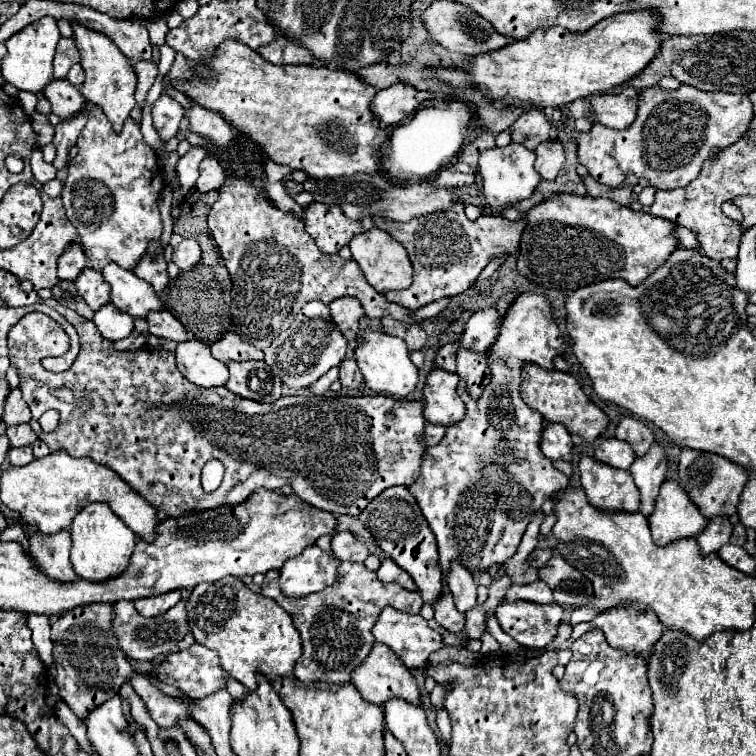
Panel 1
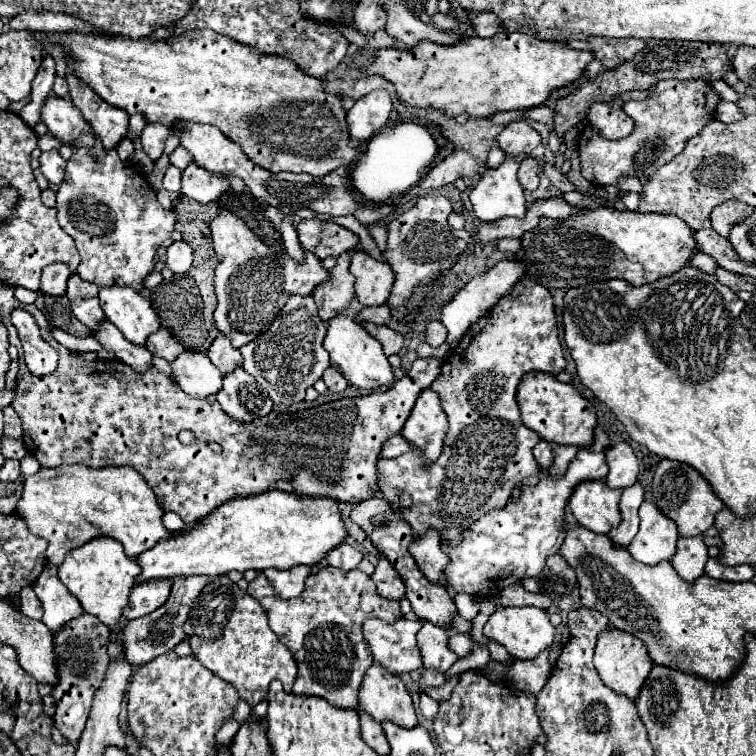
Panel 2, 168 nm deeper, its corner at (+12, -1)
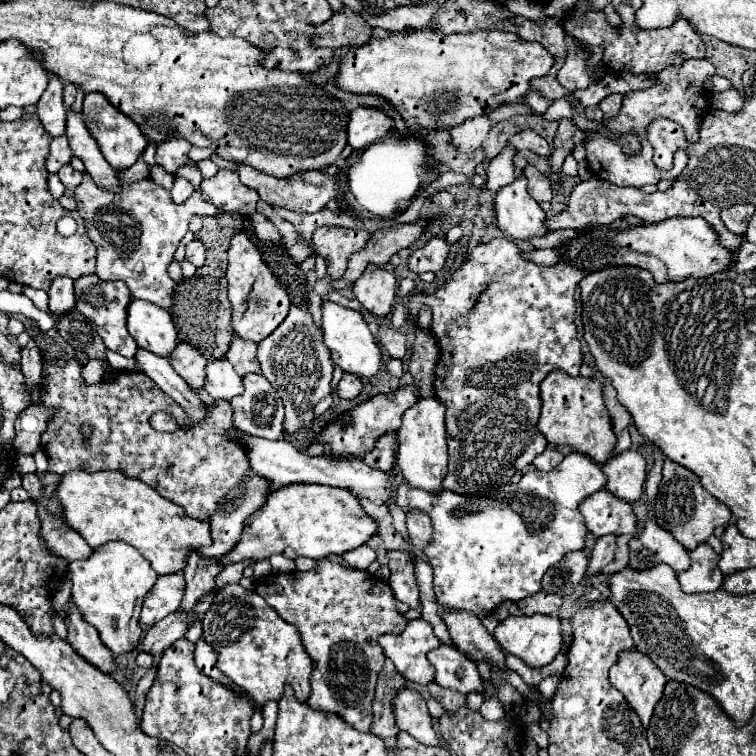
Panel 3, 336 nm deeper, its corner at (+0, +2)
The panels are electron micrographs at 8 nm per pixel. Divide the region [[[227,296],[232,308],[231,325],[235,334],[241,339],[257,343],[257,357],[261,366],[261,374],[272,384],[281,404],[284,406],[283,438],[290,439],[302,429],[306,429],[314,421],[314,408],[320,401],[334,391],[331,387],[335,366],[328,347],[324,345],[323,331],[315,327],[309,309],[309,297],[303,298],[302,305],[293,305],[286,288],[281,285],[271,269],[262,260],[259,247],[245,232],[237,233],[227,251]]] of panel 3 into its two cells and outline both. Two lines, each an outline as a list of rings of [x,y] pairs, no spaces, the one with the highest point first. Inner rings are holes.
[[[243,231],[237,233],[237,236],[231,240],[227,251],[225,278],[227,296],[232,308],[231,325],[235,334],[241,339],[257,344],[271,336],[281,320],[288,316],[291,306],[290,296],[262,260],[259,247]]]
[[[309,297],[302,305],[291,304],[288,316],[281,320],[275,332],[257,344],[261,374],[272,384],[284,406],[283,438],[290,439],[314,421],[314,408],[334,391],[331,387],[335,366],[328,347],[324,345],[323,331],[315,327],[309,309]]]

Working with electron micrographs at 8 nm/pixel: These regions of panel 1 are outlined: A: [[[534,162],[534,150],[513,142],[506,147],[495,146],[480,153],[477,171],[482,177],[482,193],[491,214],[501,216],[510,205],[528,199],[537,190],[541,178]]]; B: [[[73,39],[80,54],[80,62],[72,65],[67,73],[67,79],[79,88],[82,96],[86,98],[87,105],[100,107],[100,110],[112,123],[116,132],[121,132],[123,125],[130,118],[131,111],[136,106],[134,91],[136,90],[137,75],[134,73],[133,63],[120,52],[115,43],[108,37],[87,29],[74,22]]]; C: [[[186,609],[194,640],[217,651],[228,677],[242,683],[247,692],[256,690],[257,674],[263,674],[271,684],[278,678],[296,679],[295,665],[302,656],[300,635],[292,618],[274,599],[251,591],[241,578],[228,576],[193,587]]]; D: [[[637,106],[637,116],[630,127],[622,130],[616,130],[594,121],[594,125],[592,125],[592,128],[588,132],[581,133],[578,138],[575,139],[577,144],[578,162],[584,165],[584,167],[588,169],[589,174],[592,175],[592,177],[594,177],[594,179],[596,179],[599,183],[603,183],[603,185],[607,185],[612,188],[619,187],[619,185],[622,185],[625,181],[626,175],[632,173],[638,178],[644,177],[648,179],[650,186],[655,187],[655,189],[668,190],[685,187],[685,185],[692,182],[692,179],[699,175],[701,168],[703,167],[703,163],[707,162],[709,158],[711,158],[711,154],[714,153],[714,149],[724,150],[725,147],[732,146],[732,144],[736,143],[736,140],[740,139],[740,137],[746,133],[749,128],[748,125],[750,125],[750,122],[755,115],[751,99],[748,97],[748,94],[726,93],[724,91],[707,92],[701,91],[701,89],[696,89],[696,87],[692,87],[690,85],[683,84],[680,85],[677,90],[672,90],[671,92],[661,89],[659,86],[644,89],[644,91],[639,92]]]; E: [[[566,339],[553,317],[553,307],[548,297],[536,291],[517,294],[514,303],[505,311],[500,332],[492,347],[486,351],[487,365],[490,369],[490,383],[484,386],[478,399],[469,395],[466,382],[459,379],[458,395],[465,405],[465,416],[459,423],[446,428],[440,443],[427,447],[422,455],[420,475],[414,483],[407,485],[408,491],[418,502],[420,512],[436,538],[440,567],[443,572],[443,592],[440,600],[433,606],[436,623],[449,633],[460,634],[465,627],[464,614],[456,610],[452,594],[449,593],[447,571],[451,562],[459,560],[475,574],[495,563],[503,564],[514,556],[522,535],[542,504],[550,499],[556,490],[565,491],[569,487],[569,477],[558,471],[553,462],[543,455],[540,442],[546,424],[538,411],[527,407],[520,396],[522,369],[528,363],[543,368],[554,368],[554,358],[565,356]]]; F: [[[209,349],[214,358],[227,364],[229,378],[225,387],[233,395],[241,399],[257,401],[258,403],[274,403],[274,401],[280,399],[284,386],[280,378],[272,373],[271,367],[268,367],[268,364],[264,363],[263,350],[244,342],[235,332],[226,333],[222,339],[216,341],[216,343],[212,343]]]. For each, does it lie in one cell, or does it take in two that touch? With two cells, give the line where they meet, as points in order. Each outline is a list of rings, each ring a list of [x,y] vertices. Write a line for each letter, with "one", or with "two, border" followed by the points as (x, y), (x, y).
A: one
B: two, border (79, 62), (83, 71), (83, 80), (80, 88)
C: one
D: one
E: one
F: two, border (262, 360), (233, 360), (227, 364)

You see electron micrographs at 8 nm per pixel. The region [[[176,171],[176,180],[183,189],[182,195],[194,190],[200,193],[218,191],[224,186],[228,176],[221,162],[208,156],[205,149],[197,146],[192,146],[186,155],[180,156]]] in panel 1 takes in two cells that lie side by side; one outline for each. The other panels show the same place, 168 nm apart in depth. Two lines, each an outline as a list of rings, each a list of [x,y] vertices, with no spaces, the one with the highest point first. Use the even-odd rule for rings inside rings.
[[[192,146],[184,156],[180,156],[176,164],[177,178],[183,189],[182,195],[197,190],[197,179],[200,176],[200,162],[207,157],[205,149]]]
[[[207,155],[207,157],[200,162],[200,176],[199,179],[197,179],[197,190],[200,191],[200,193],[218,191],[224,186],[227,176],[227,171],[222,168],[221,162]]]

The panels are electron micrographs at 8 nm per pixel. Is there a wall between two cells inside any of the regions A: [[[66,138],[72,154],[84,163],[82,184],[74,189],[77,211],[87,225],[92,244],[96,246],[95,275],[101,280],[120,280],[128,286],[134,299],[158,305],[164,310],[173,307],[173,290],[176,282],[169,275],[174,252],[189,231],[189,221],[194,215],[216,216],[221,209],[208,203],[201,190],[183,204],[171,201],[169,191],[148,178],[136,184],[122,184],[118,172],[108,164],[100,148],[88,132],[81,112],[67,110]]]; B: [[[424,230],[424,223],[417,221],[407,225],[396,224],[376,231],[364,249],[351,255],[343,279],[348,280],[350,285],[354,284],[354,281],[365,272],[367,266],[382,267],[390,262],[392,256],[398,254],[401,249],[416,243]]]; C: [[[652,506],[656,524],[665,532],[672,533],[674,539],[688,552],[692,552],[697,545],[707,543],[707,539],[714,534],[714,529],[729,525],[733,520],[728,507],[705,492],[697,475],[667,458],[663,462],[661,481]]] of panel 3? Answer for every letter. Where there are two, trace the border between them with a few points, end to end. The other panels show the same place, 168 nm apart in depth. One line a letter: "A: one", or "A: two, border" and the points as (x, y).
A: two, border (84, 172), (103, 190), (118, 192), (122, 184)
B: one
C: one

